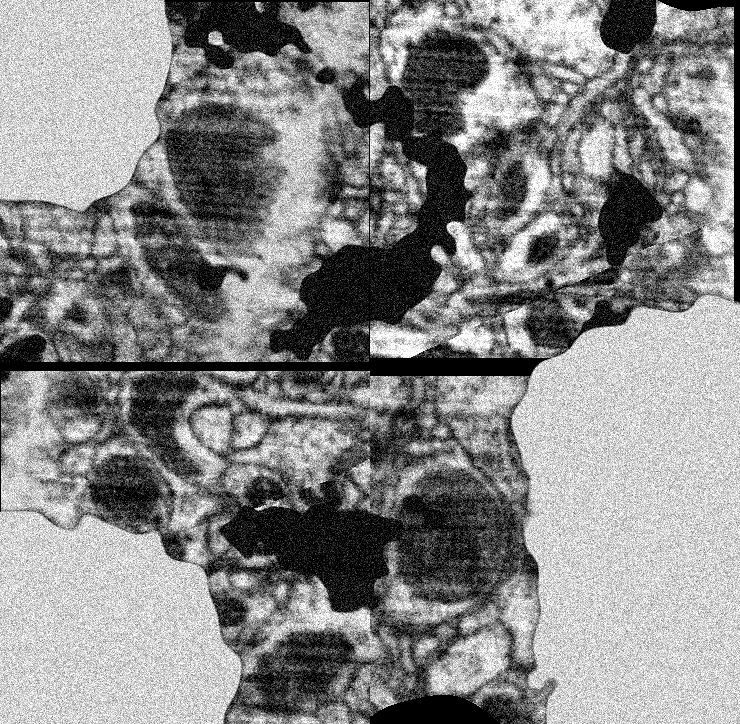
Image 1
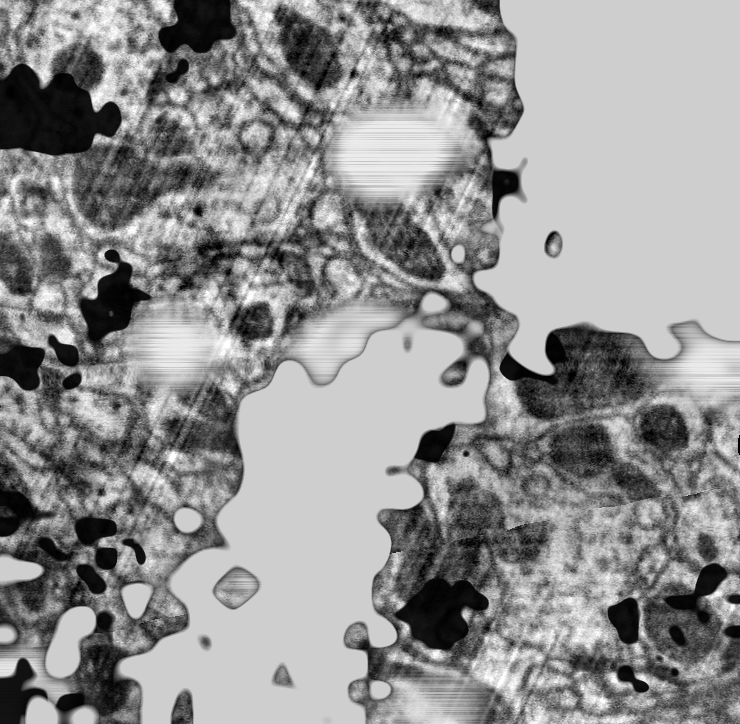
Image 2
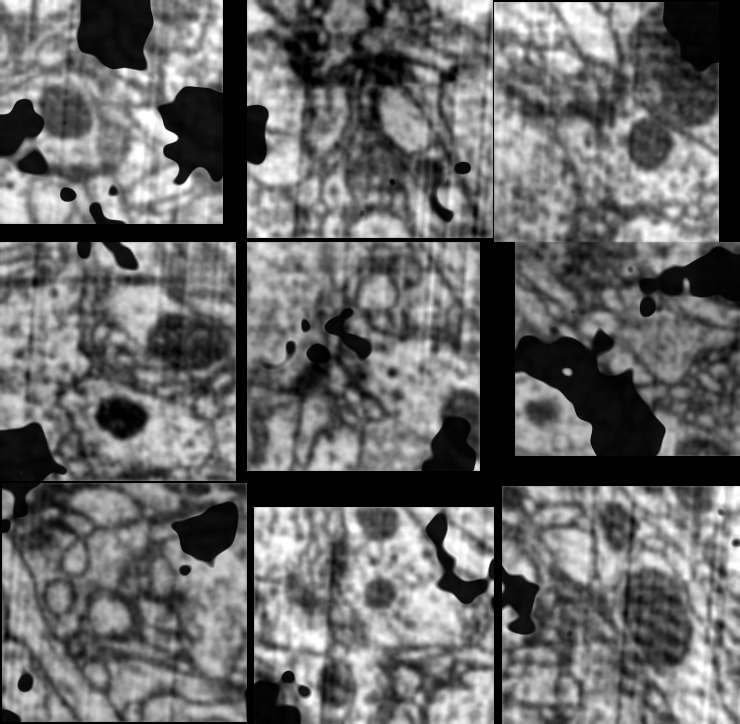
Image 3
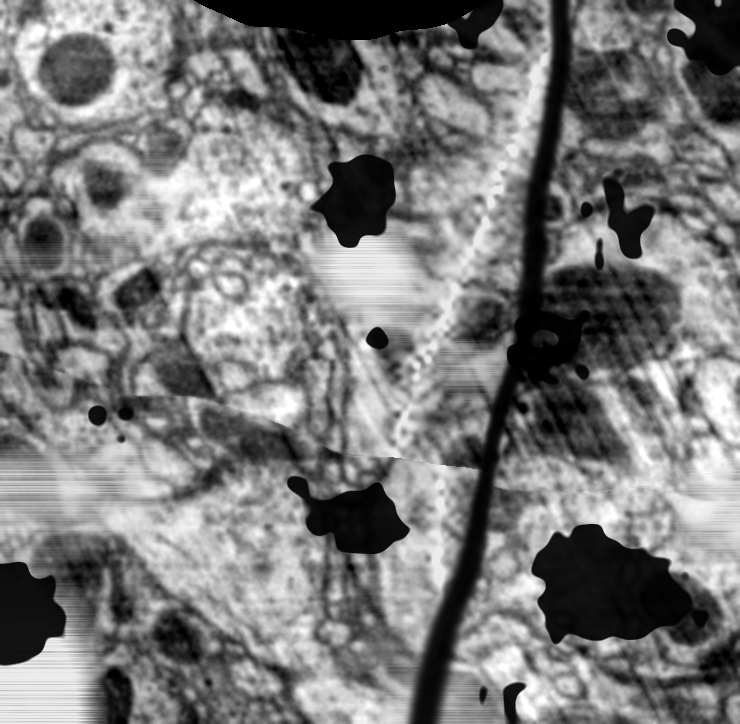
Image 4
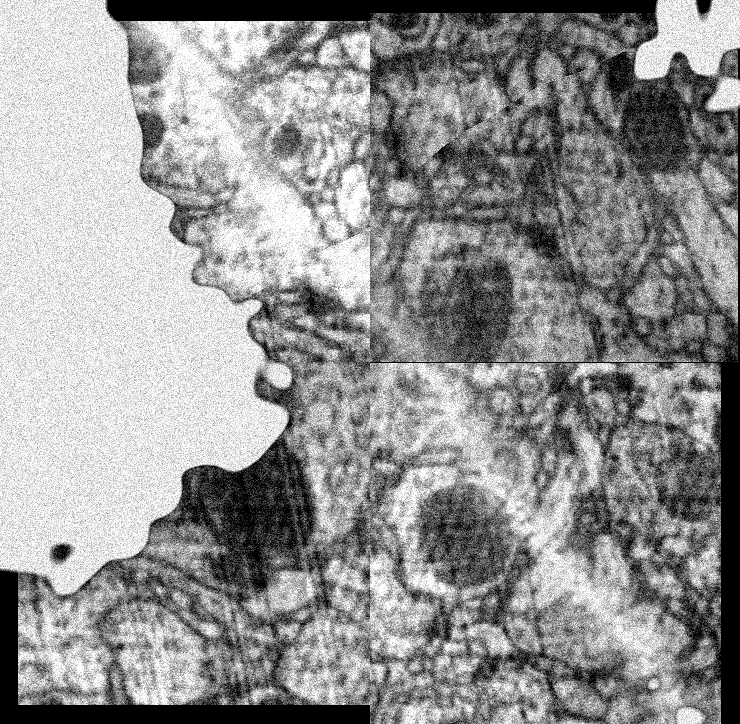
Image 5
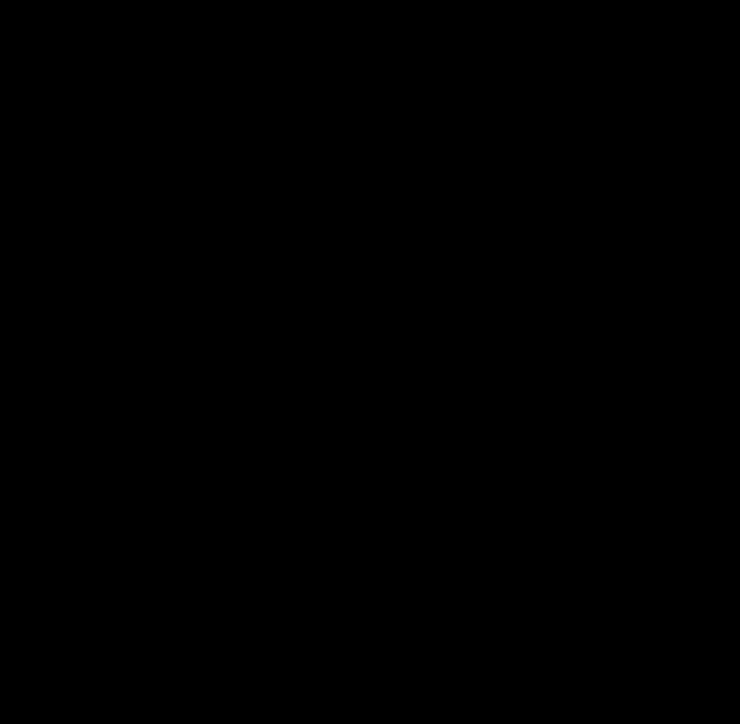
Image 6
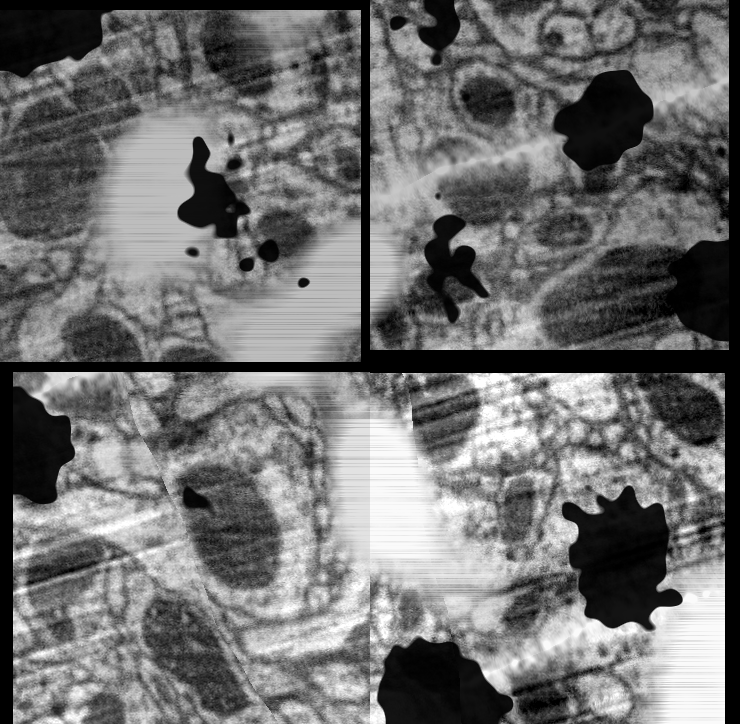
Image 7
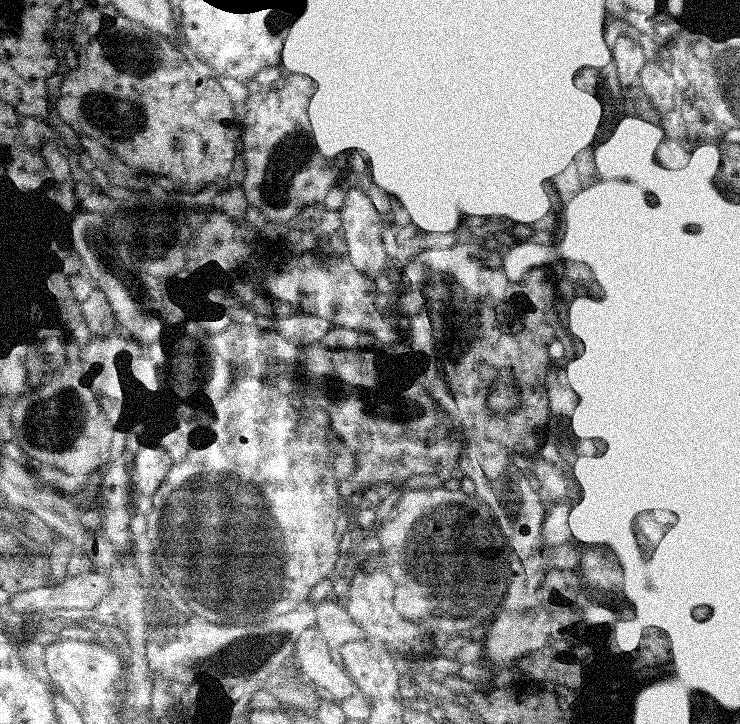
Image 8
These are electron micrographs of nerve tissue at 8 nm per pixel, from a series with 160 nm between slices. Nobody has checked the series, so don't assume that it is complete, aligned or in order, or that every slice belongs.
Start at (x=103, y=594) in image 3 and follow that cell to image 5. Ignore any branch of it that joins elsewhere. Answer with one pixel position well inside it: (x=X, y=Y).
(x=356, y=199)

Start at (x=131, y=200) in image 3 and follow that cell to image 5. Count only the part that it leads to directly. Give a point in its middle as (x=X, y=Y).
(x=704, y=654)

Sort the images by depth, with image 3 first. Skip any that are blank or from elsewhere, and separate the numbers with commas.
3, 5, 8, 1, 7, 4, 2

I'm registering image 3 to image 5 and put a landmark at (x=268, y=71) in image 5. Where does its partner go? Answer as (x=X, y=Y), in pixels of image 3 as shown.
(x=24, y=531)

